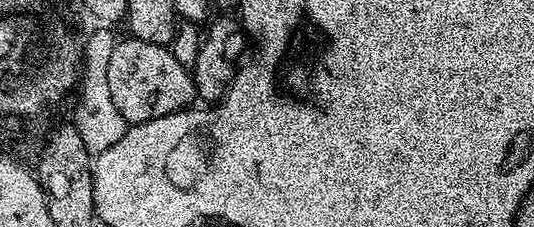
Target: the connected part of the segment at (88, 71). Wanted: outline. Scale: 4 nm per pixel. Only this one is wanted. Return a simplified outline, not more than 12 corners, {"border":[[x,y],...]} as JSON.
{"border":[[94,28],[82,48],[71,122],[92,155],[129,124],[111,100],[117,36]]}

